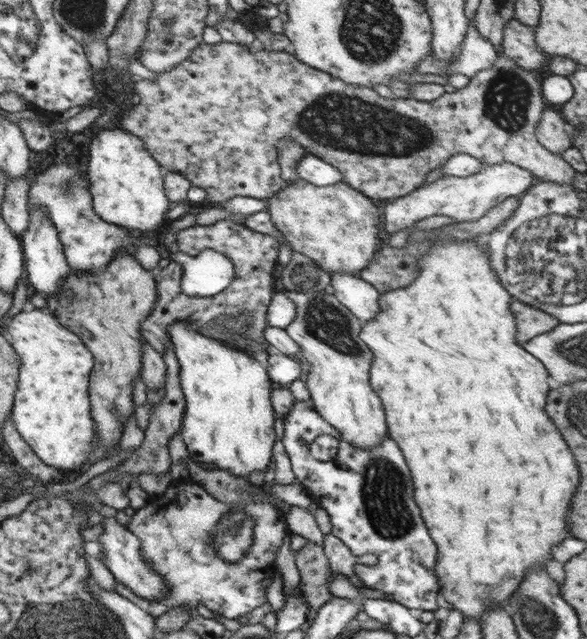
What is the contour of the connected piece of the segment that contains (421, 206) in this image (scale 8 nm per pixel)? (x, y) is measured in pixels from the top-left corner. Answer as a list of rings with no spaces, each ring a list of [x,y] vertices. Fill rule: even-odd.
[[[513,163],[481,164],[481,170],[467,177],[441,177],[432,183],[421,185],[411,193],[387,201],[383,207],[385,231],[390,235],[401,229],[411,228],[415,222],[432,217],[447,216],[453,223],[475,222],[482,218],[491,207],[501,203],[507,197],[520,197],[533,185],[533,174]]]

